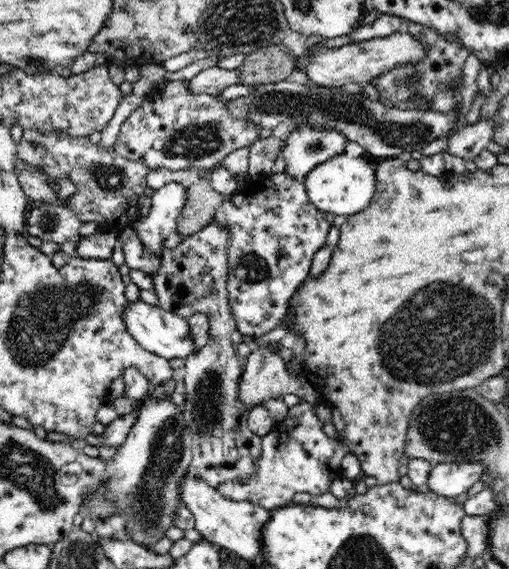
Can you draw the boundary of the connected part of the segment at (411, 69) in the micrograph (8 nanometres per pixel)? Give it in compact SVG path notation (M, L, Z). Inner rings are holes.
M449 32L447 36L439 35L436 44L430 46L428 56L418 65L399 66L392 69L390 73L383 74L382 77L375 78L371 82L375 83L375 86L378 86L378 89L382 91L382 95L386 96L387 102L394 103L398 109L405 110L405 100L409 96L415 96L418 93L422 98L431 101L428 102L430 110L451 111L453 104L458 101L457 95L444 92L444 89L440 88L440 86L441 83L447 83L454 76L461 74L469 54L470 51L466 48L466 44L463 44L458 36L451 36Z

